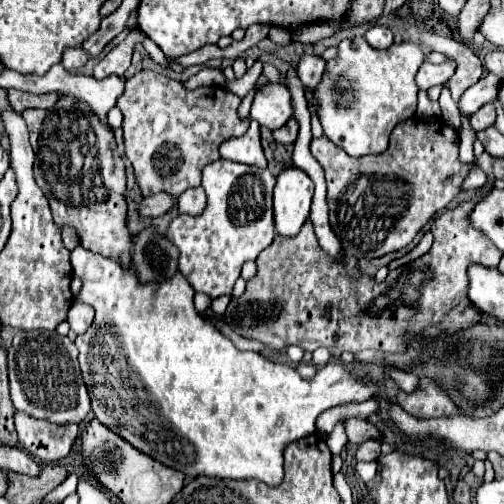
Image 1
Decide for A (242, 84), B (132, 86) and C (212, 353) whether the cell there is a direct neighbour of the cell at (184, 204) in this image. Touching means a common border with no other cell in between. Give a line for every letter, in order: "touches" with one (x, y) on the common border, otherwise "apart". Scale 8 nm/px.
A: apart
B: touches (187, 189)
C: apart

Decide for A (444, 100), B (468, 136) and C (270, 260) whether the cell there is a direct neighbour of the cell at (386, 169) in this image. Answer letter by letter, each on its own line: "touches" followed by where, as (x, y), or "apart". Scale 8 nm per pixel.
A: touches (448, 125)
B: touches (459, 152)
C: touches (349, 255)

